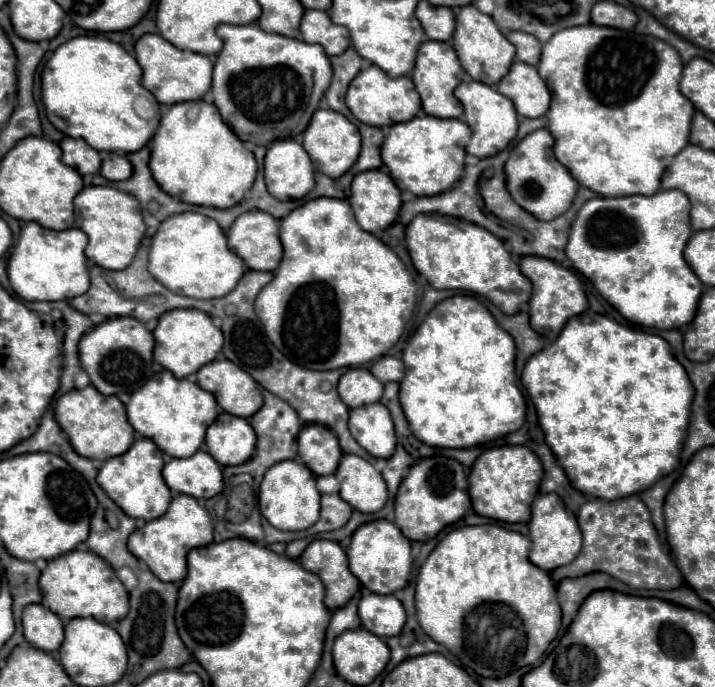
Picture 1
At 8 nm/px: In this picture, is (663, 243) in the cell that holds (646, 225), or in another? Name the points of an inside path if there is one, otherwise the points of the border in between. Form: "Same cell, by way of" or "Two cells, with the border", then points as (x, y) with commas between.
Same cell, by way of (653, 235)

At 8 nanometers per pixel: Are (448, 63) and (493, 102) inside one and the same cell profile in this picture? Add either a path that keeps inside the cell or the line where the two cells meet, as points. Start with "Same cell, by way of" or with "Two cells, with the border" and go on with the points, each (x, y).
Two cells, with the border (463, 118), (463, 104), (459, 101), (459, 99), (455, 97), (454, 92), (455, 89), (466, 80)

